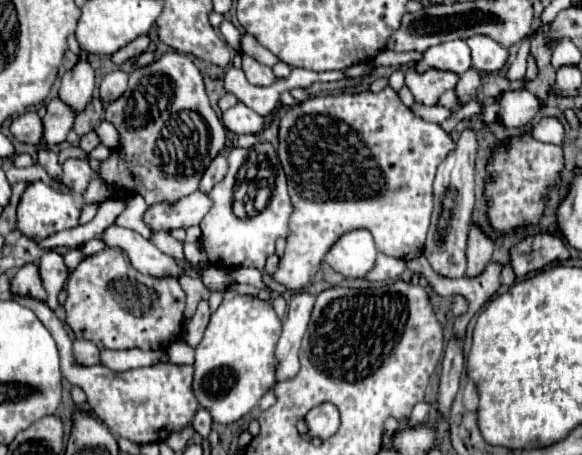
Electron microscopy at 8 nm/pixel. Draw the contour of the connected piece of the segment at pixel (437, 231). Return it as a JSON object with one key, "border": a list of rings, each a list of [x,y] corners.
{"border":[[[466,129],[456,143],[456,149],[438,167],[434,181],[434,213],[424,247],[424,257],[438,275],[456,279],[466,273],[466,235],[472,223],[474,209],[474,161],[478,141],[472,129]]]}

